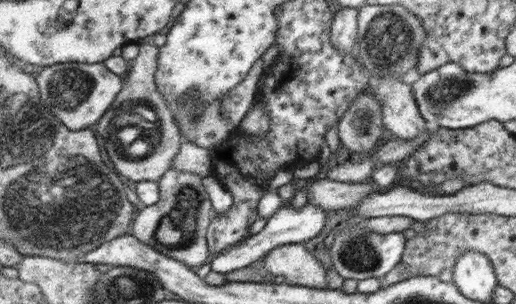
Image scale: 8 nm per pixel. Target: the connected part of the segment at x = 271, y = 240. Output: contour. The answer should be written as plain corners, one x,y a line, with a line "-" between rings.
288,203
283,204
267,218
264,227
258,233
252,234
252,237
247,237
238,245
232,246
228,253
222,251
212,258
209,262
210,270
218,274
227,274
228,272
250,266
251,263
260,259
264,253
279,245
303,244
308,239
318,235
318,232
324,227
325,217
326,212
320,206
314,204
306,203
298,209
292,208

